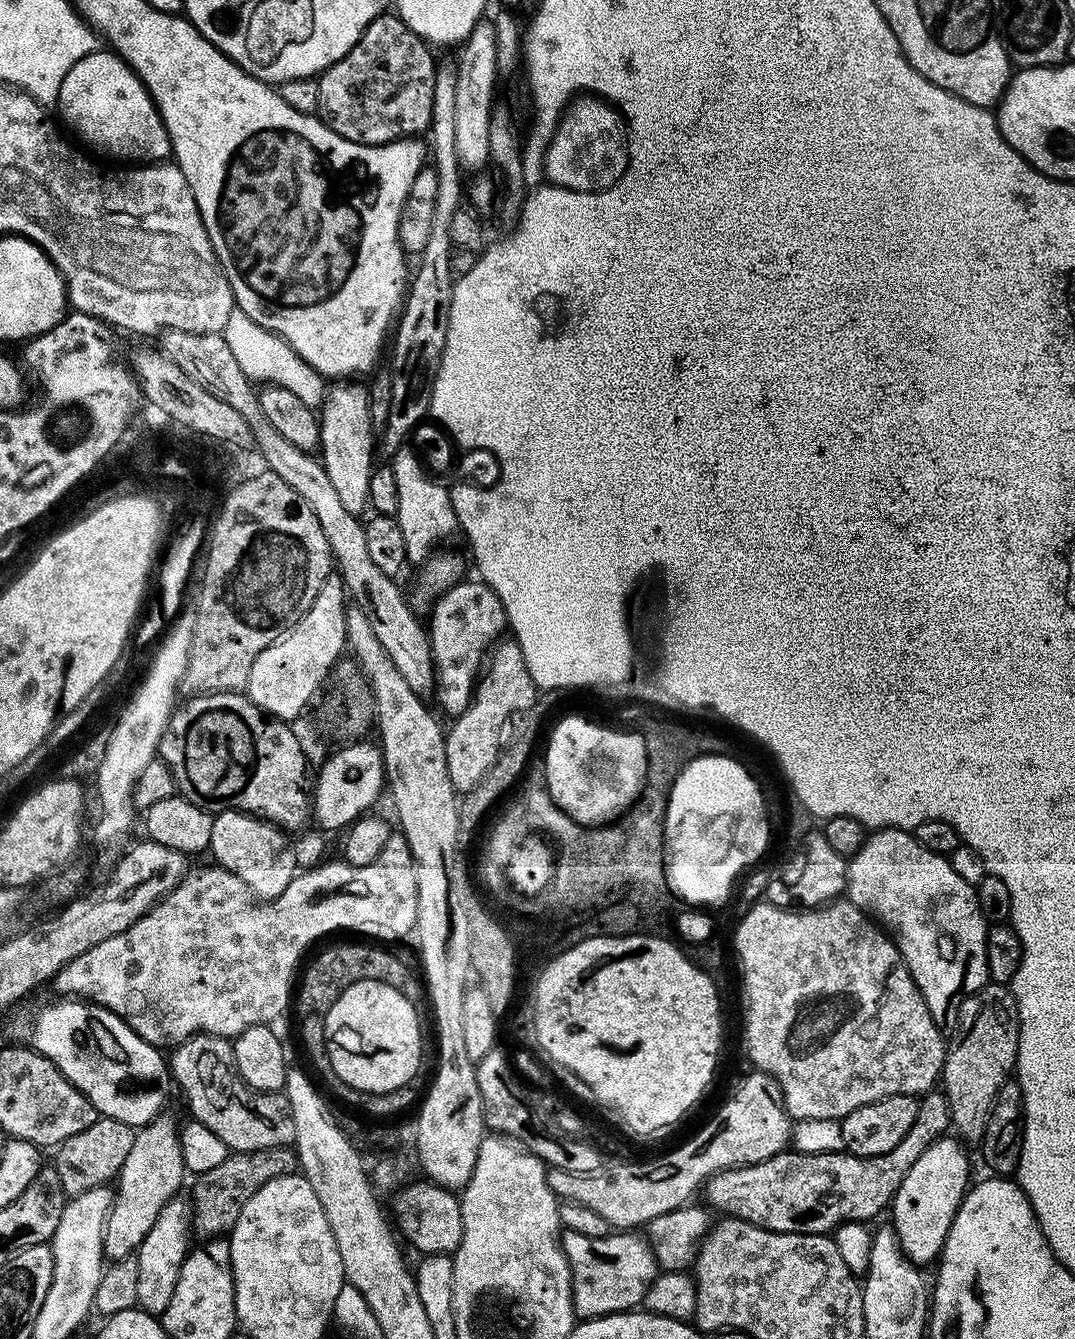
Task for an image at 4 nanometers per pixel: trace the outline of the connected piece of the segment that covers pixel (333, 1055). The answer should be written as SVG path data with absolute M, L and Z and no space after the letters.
M365 979L355 981L348 988L345 988L340 997L330 1005L324 1019L324 1045L332 1063L332 1076L341 1080L349 1088L357 1088L360 1092L393 1092L402 1086L412 1084L415 1081L416 1071L420 1068L420 1019L422 1019L421 1013L416 1012L411 1002L402 994L398 994L398 990L394 990L392 984Z

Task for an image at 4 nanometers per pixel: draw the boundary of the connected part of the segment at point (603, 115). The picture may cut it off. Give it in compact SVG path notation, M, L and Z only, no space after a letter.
M580 94L575 97L569 103L568 107L564 109L560 123L556 125L554 131L551 133L552 141L549 144L546 144L544 148L544 177L543 179L547 181L549 185L558 187L558 188L569 188L575 192L604 192L610 186L614 186L622 178L622 174L628 168L628 127L624 125L624 119L620 117L620 111L617 108L612 107L607 100L594 96L591 94Z

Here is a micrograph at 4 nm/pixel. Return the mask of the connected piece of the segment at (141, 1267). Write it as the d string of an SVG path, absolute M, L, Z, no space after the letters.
M177 1198L162 1206L162 1214L158 1214L158 1222L150 1226L150 1234L142 1238L134 1255L138 1262L138 1298L137 1305L143 1311L157 1318L163 1317L166 1306L170 1306L170 1297L174 1295L174 1286L178 1286L178 1274L182 1270L182 1262L188 1256L190 1243L191 1203L187 1199Z

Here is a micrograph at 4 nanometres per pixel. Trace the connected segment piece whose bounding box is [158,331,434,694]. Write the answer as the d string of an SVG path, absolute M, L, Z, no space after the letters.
M165 331L159 340L160 351L171 358L175 364L182 366L182 370L186 370L186 374L190 374L190 378L194 378L194 382L198 382L198 386L206 386L206 390L210 390L210 394L214 394L214 398L222 398L222 402L234 406L234 410L238 410L238 414L242 414L242 418L246 418L246 426L250 426L252 431L252 444L260 451L261 458L268 463L265 464L267 471L278 474L278 478L282 478L282 482L286 482L286 486L294 486L294 490L298 490L298 494L302 494L302 498L306 498L306 506L310 506L310 510L314 510L314 518L318 518L318 526L322 526L322 534L326 534L326 538L330 542L335 565L338 567L339 575L344 577L345 585L361 584L364 587L364 596L368 599L366 611L369 619L372 620L374 634L377 635L378 642L385 648L386 654L393 660L394 666L398 668L415 692L419 694L431 693L434 688L434 665L425 625L423 623L420 625L419 618L412 613L413 605L410 600L410 605L408 605L403 590L396 585L397 581L393 577L382 574L382 570L378 570L378 566L374 566L366 547L366 534L361 519L355 513L346 510L346 506L342 506L338 493L334 491L334 486L330 483L329 475L326 474L321 461L313 453L298 450L298 446L294 446L294 442L286 442L286 438L282 438L282 434L278 434L278 430L274 430L274 426L266 418L266 414L262 414L257 385L245 374L242 366L238 366L234 353L230 351L230 346L225 342L221 333L190 334L189 332Z

